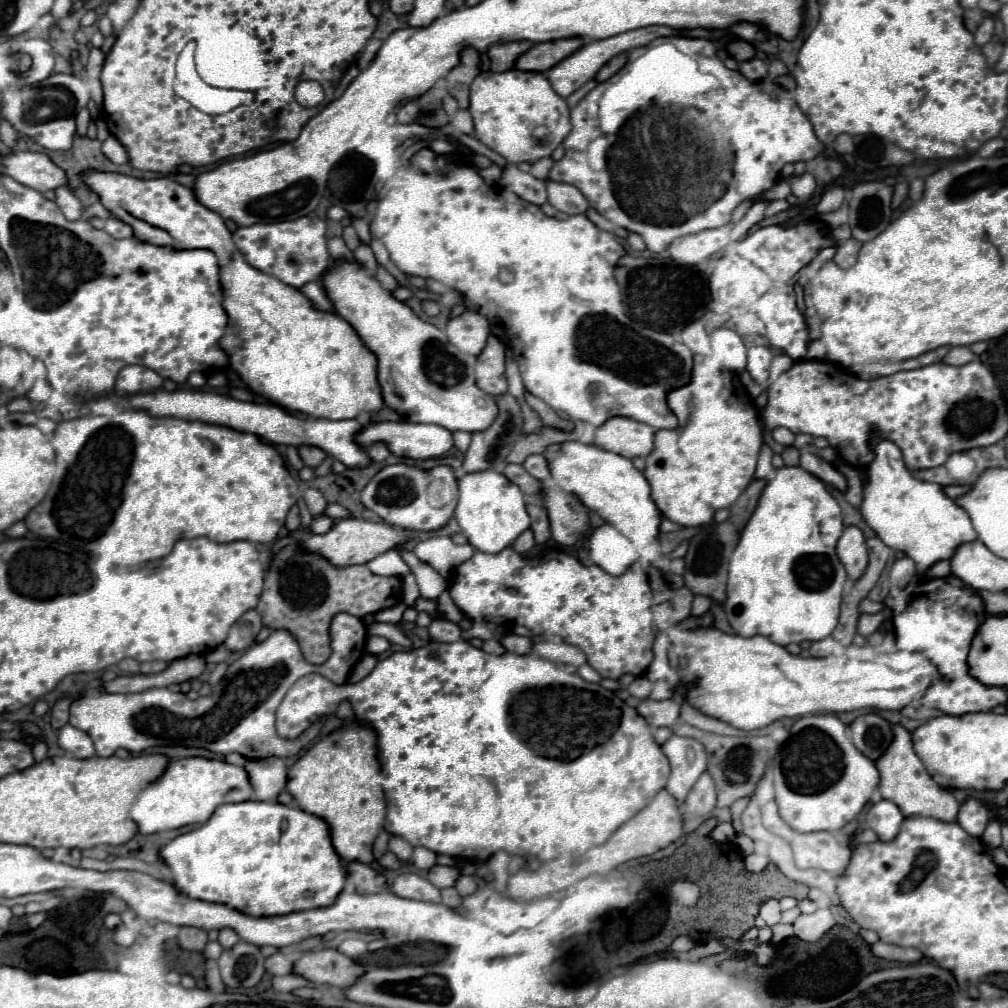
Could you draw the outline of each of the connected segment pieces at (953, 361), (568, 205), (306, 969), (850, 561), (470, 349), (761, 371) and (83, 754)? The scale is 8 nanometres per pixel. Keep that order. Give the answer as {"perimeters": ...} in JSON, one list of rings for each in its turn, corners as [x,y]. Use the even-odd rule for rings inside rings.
{"perimeters":[[[[953,347],[947,355],[945,355],[945,363],[947,365],[965,365],[969,361],[975,359],[975,353],[969,347]]],[[[547,179],[547,193],[549,193],[549,203],[567,215],[585,213],[589,207],[587,199],[579,193],[579,189],[569,183],[557,183]]],[[[337,949],[307,951],[293,965],[295,975],[301,975],[311,983],[331,987],[347,987],[347,983],[355,983],[355,979],[363,975],[363,971],[365,969],[361,965],[351,961]]],[[[847,527],[837,543],[839,561],[847,567],[851,579],[859,579],[867,567],[867,545],[859,527]]],[[[463,311],[461,315],[453,317],[447,323],[447,337],[449,341],[463,353],[479,355],[487,343],[489,337],[489,323],[487,317],[483,317],[477,311]]],[[[751,347],[747,351],[747,371],[757,383],[767,381],[767,371],[773,361],[773,353],[767,347]]],[[[65,725],[59,731],[59,745],[79,759],[87,759],[87,757],[95,755],[95,747],[93,747],[91,737],[73,725]]]]}

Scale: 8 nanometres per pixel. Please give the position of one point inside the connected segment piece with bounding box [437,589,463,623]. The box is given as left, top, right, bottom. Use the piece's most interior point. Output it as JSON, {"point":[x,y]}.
{"point":[446,608]}

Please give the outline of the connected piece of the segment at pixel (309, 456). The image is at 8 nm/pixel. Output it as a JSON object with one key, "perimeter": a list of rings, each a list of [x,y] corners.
{"perimeter":[[[301,445],[299,447],[299,455],[303,459],[303,463],[311,469],[315,469],[327,455],[323,451],[319,451],[319,447],[307,447],[307,445]]]}

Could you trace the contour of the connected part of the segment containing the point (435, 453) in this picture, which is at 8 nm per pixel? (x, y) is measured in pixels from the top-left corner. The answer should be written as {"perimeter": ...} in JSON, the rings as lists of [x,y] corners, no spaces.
{"perimeter":[[[369,423],[359,435],[359,443],[369,447],[385,441],[391,453],[407,459],[437,459],[453,447],[453,433],[439,425],[417,423]]]}

